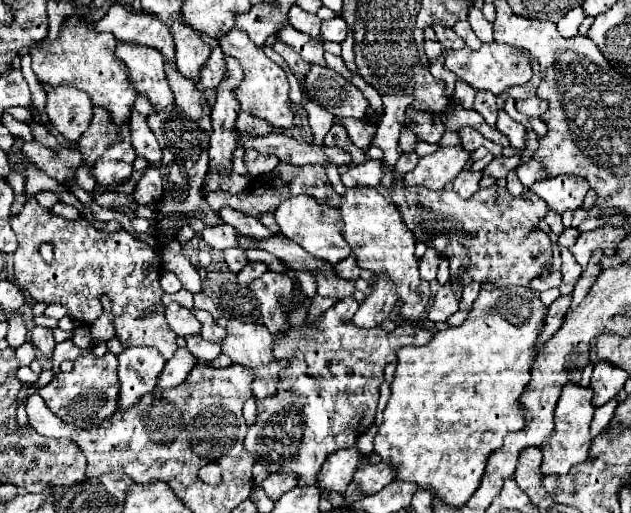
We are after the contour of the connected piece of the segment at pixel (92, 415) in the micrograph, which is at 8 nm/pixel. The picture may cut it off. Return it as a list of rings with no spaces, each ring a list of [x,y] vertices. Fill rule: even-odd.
[[[107,352],[97,358],[95,354],[83,354],[73,362],[73,370],[63,374],[59,372],[47,386],[39,390],[39,396],[45,400],[47,408],[55,412],[63,422],[75,424],[77,428],[97,426],[103,420],[111,418],[117,410],[119,396],[119,380],[117,380],[117,356]]]

